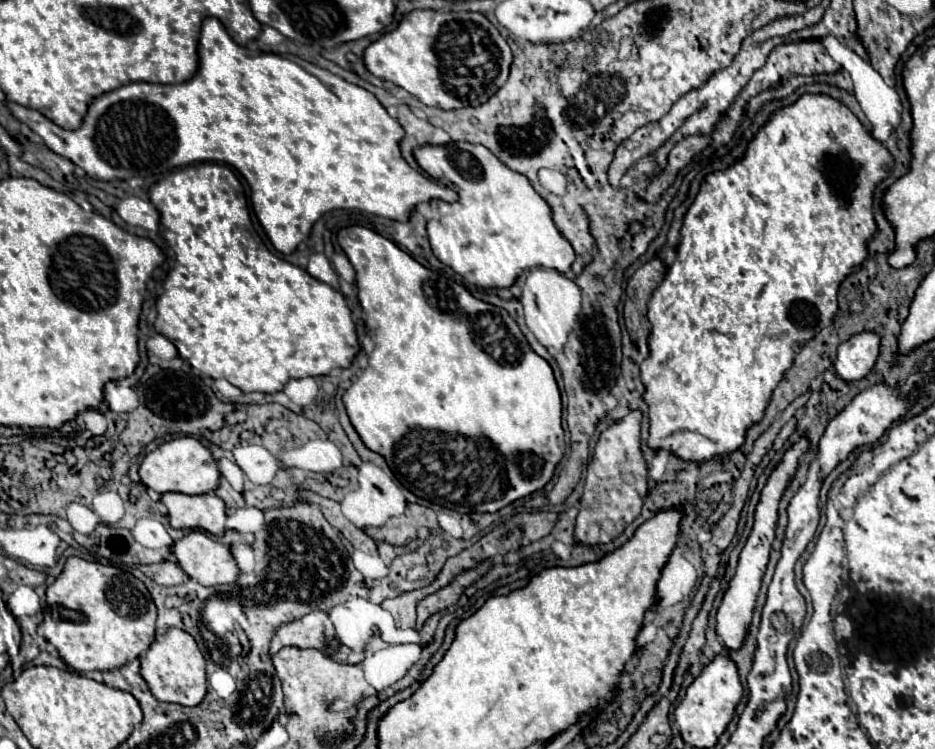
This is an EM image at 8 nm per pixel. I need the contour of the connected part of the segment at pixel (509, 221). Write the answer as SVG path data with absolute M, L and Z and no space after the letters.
M451 142L449 146L427 144L415 150L415 158L429 176L459 194L459 200L453 204L441 200L431 201L433 218L427 222L427 232L433 254L445 266L453 268L459 276L463 276L469 284L475 284L479 288L509 288L521 276L523 270L533 266L553 268L563 274L571 270L575 252L555 228L549 204L533 190L533 186L523 174L507 168L485 146L469 142Z

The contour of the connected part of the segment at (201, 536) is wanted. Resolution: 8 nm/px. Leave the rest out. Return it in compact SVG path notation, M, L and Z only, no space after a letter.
M193 530L175 542L173 554L179 566L203 586L231 584L239 576L231 550L201 530Z

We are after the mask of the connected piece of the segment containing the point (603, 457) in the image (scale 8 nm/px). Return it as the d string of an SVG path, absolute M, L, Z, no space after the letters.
M631 412L599 436L593 460L587 466L585 492L575 522L575 540L579 544L595 546L611 542L641 512L643 500L647 496L647 466L639 448L639 422L641 412Z

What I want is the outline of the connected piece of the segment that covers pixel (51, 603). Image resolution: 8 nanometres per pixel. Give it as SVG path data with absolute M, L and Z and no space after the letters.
M69 558L63 572L47 588L47 612L49 614L39 624L37 632L43 638L47 638L59 650L63 662L77 672L89 672L89 670L105 672L121 668L123 664L139 658L149 648L155 636L157 608L145 584L117 566L103 566L97 562L87 562L83 558Z

